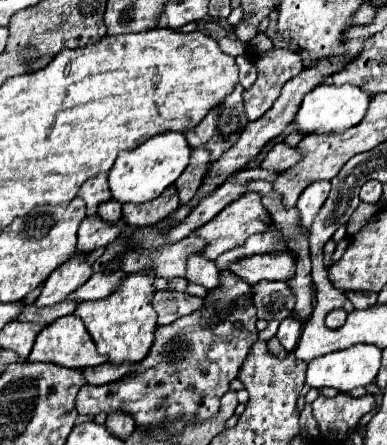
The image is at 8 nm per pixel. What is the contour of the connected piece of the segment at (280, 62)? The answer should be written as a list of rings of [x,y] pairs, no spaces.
[[[249,44],[247,56],[257,66],[257,80],[249,90],[243,92],[245,114],[249,120],[257,120],[275,104],[283,84],[303,70],[303,58],[293,48],[275,46],[263,54],[253,54]]]

